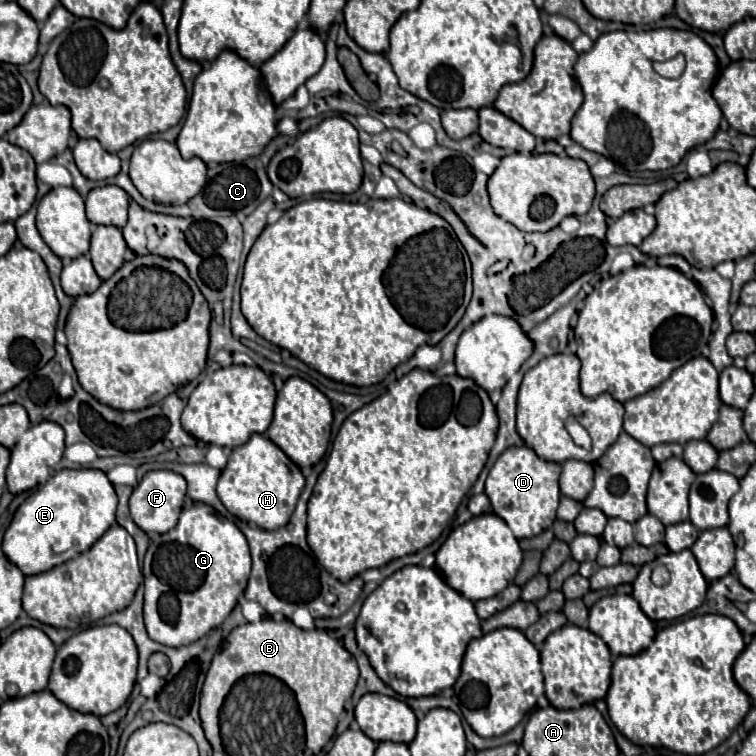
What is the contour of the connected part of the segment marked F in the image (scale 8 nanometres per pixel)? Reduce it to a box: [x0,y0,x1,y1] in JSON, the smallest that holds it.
[130,470,186,534]

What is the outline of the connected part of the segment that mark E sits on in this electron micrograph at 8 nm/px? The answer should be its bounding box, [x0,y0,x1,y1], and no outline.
[2,468,118,576]

